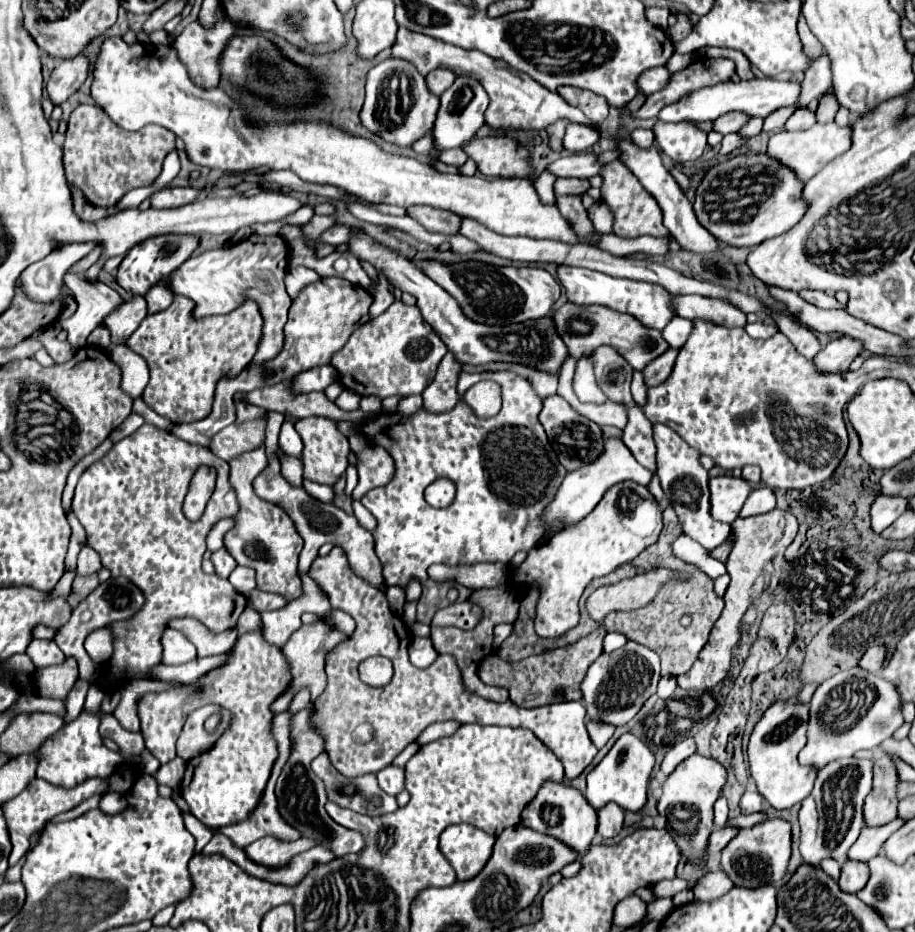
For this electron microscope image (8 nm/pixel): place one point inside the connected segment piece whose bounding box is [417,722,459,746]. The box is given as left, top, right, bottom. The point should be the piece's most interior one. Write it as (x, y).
(441, 729)

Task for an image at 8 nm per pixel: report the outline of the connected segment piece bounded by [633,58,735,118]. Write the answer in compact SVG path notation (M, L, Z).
M699 58L687 68L673 72L667 86L655 94L649 94L639 112L633 112L637 118L657 118L659 110L667 104L677 102L679 98L689 96L695 90L705 86L715 86L729 82L735 74L735 62L729 58Z

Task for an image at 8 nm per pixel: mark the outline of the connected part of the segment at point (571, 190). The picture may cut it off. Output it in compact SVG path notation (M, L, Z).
M557 178L553 184L553 192L559 196L569 196L569 194L583 194L589 188L587 180L579 178Z

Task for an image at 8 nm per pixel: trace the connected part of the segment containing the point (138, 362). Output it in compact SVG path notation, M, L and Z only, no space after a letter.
M112 343L106 351L110 358L121 367L122 390L132 398L141 396L150 378L147 362L143 362L143 358L139 358L139 355L126 345Z

